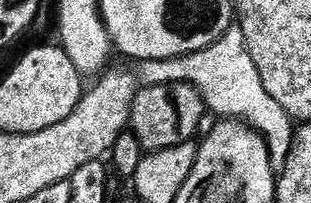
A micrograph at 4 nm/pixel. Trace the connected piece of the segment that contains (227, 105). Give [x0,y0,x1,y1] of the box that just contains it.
[135,26,295,166]

